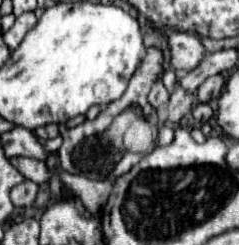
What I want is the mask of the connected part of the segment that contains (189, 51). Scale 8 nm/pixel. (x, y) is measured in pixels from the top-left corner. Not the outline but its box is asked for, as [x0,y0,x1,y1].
[169,32,205,70]

